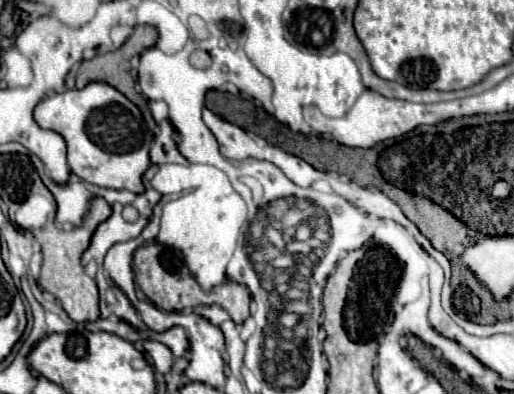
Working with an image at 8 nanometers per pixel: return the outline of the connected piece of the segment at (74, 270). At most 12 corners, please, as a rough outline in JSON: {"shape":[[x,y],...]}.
{"shape":[[92,199],[92,231],[44,227],[38,285],[76,323],[96,321],[98,289],[80,257],[112,209]]}

